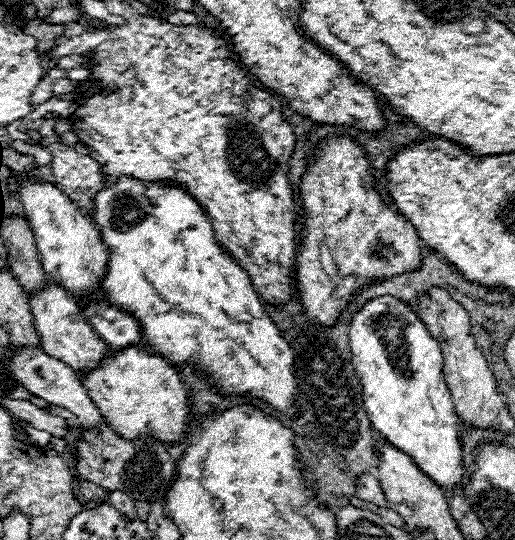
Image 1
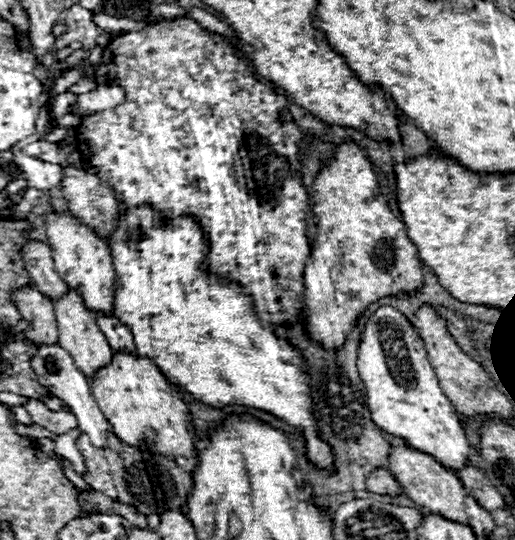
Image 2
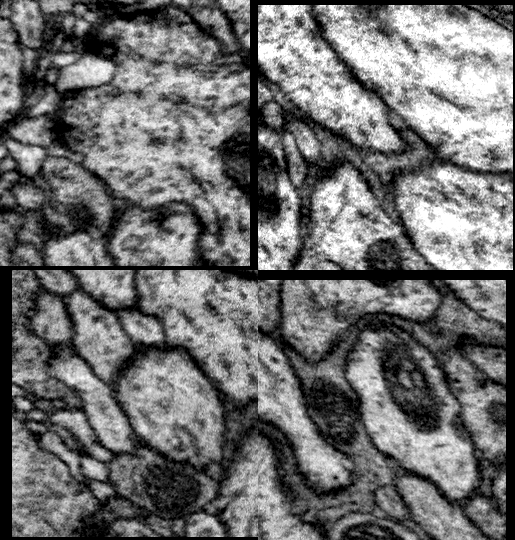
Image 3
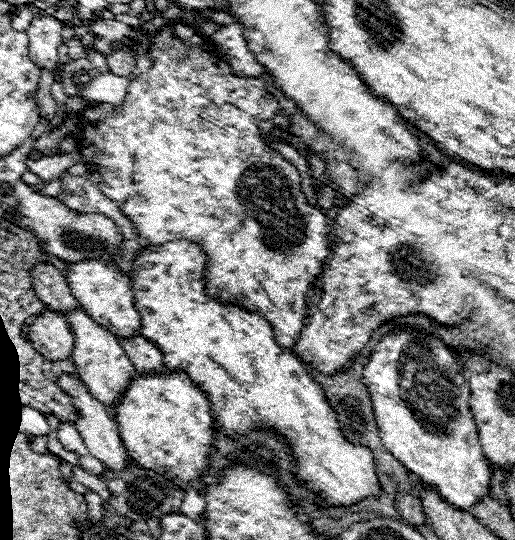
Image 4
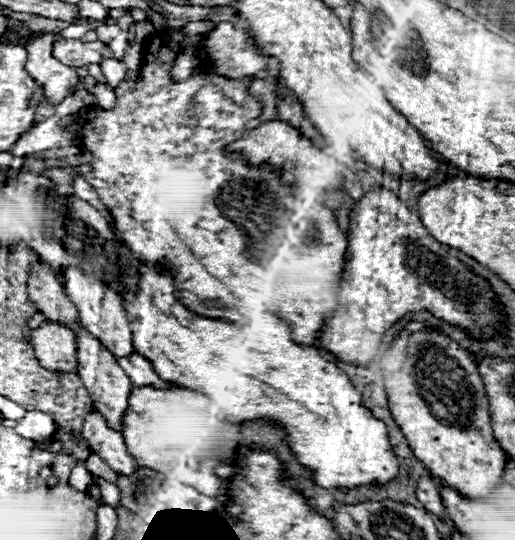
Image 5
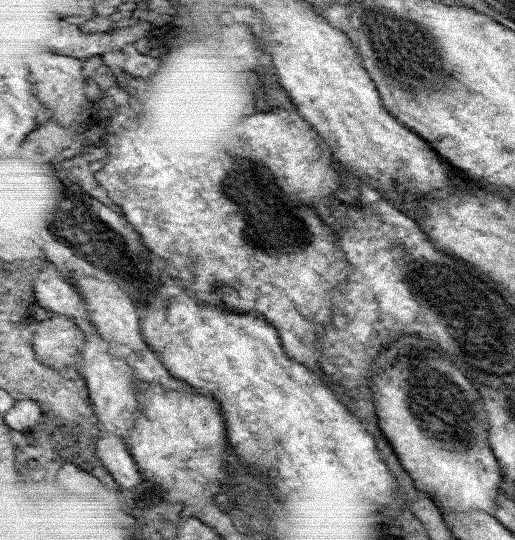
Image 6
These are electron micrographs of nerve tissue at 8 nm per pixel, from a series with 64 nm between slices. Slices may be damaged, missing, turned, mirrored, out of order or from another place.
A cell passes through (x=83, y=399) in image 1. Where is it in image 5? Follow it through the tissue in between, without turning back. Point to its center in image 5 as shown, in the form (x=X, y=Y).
(x=111, y=446)

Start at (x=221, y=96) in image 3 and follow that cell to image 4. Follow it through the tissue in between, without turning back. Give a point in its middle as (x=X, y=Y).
(x=187, y=160)

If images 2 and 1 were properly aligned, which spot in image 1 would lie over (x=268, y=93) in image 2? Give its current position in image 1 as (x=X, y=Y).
(x=263, y=97)

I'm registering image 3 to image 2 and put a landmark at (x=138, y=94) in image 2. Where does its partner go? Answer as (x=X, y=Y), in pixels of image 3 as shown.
(x=125, y=76)

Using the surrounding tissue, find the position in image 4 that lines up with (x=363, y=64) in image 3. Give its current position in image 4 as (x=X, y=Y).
(x=363, y=67)

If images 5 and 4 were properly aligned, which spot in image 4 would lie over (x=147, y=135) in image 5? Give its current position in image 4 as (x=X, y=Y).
(x=167, y=137)

